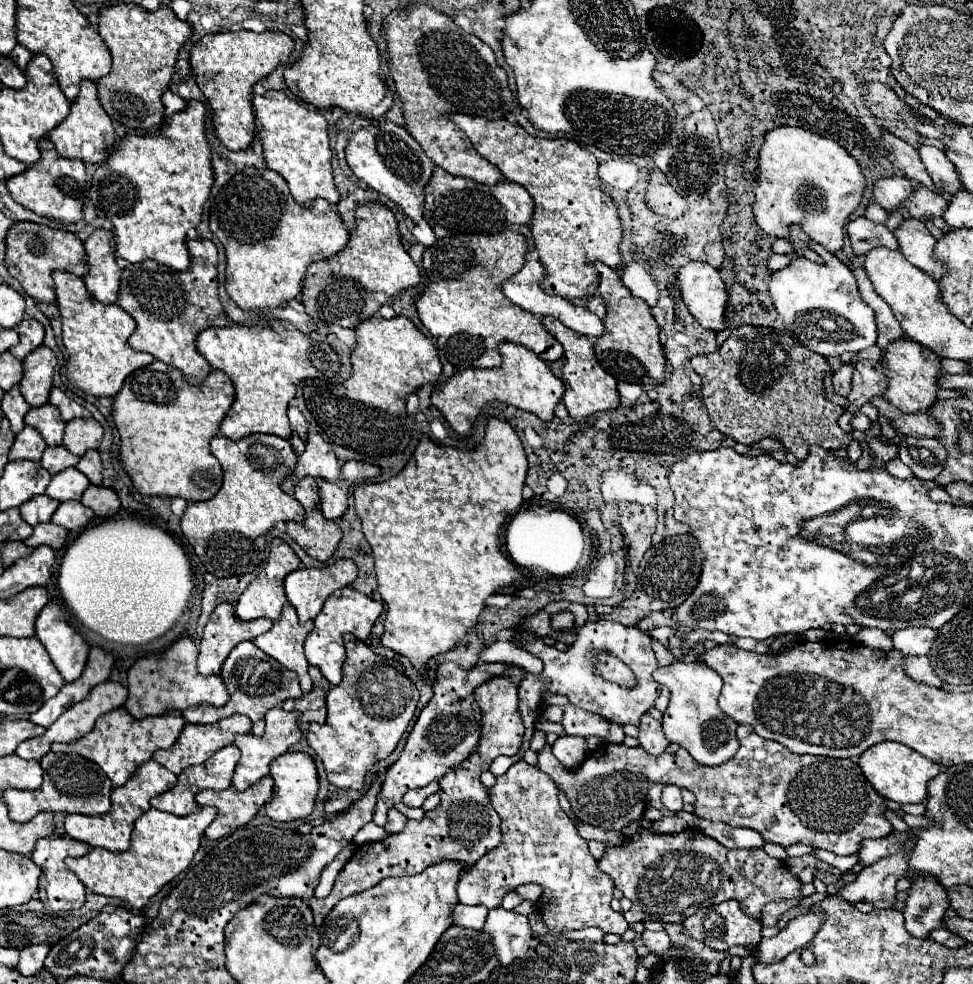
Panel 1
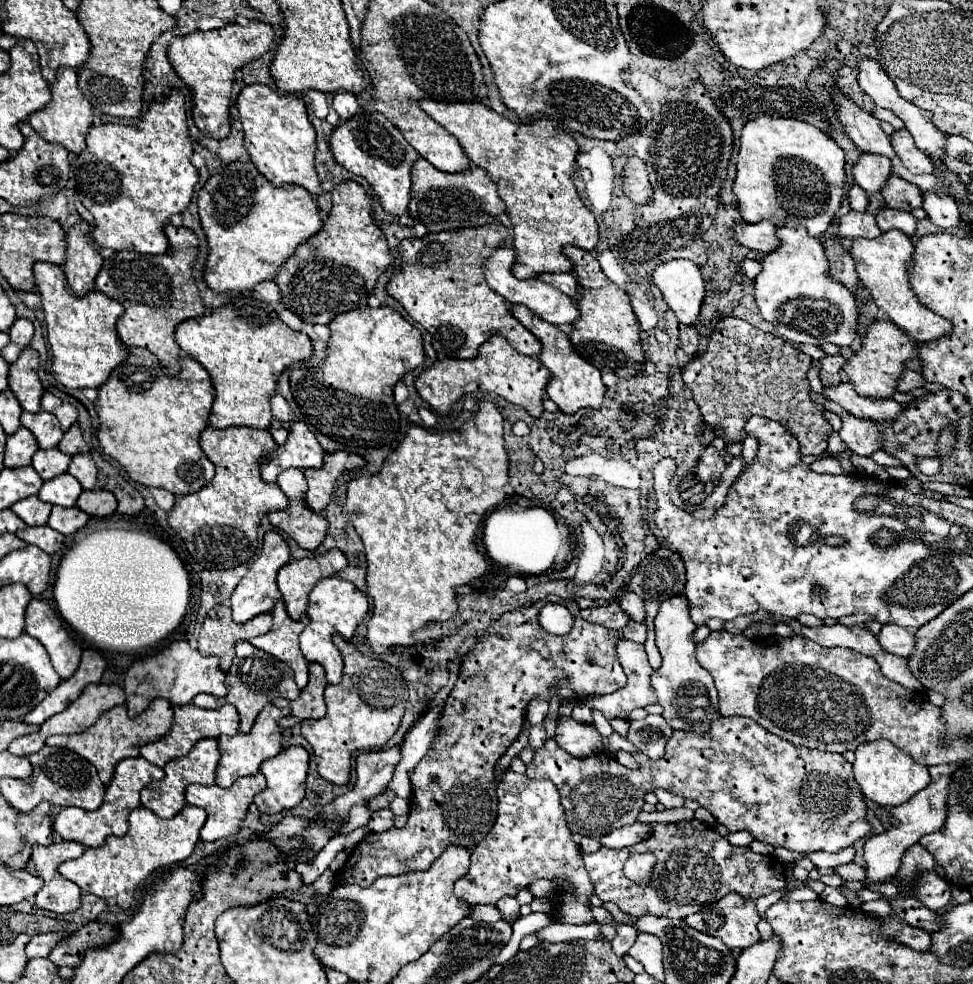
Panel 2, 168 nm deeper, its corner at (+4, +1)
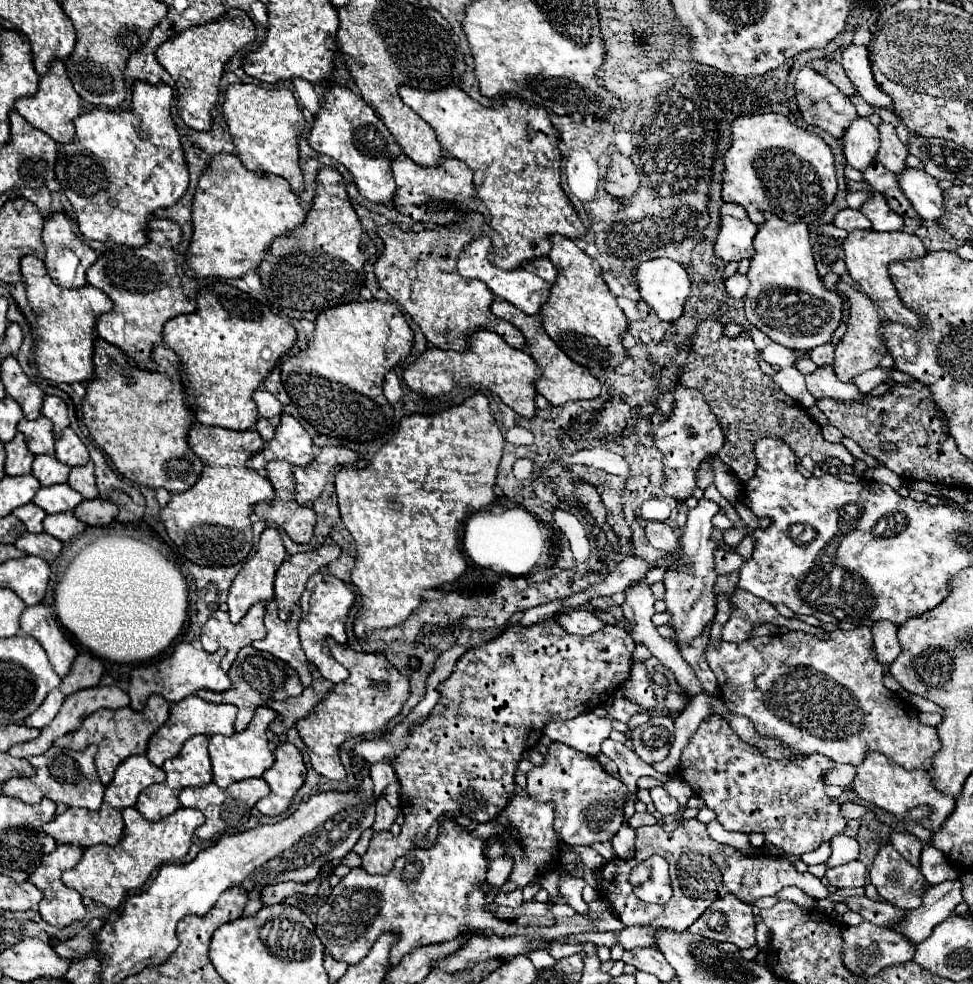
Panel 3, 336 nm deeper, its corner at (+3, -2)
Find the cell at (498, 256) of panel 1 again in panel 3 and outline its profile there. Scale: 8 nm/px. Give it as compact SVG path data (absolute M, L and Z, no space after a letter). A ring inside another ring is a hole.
M464 213L458 221L442 227L424 229L420 233L402 231L398 227L378 227L376 233L384 241L384 251L374 261L374 273L380 287L414 319L428 343L438 349L462 351L466 337L478 329L496 331L500 323L500 335L516 349L524 349L524 335L504 319L490 313L494 295L487 285L478 280L464 279L456 273L456 257L470 239L482 235L484 215Z

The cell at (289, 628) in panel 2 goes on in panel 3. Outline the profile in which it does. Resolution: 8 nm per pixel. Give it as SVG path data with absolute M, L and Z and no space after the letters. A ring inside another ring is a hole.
M268 601L266 603L266 615L264 615L264 625L266 625L268 635L262 641L254 641L252 645L256 649L266 651L266 653L286 661L288 665L292 665L298 671L300 683L304 687L308 687L310 681L312 681L312 675L310 675L306 655L304 655L304 651L300 647L298 629L296 629L302 611L300 611L300 607L294 607L292 617L288 621L282 621L276 611L278 611L276 603Z

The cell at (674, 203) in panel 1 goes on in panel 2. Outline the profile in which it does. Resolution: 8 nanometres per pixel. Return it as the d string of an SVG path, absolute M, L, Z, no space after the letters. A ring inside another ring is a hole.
M629 158L625 164L625 176L623 176L623 190L629 200L635 204L649 204L653 200L653 188L649 182L647 166L641 158Z

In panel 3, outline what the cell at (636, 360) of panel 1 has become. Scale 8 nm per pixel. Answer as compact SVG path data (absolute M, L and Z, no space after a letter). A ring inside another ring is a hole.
M564 235L550 237L550 261L554 263L558 275L552 283L552 291L544 301L538 317L542 327L556 341L556 345L576 363L588 369L614 369L624 357L626 349L620 343L620 335L626 331L628 321L622 309L616 305L616 297L606 287L600 277L600 265L590 259L576 243Z

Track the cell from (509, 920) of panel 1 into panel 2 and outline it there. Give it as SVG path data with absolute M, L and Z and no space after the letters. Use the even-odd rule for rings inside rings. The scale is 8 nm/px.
M505 896L505 898L501 898L495 906L497 906L497 910L501 912L501 916L503 916L505 922L513 924L513 922L519 918L519 902L517 902L515 898Z

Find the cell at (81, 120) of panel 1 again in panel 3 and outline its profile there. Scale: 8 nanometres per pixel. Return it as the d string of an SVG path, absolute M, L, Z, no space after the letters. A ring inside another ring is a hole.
M54 59L48 73L44 77L40 77L38 83L38 93L32 97L20 97L14 103L14 109L36 129L44 131L46 135L50 135L56 143L70 143L74 139L74 119L82 113L82 105L80 105L80 97L74 91L70 79L66 77L66 69L64 63L60 59Z

